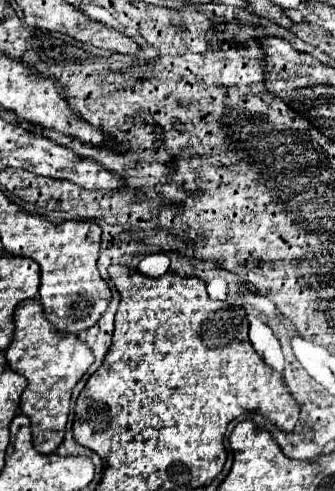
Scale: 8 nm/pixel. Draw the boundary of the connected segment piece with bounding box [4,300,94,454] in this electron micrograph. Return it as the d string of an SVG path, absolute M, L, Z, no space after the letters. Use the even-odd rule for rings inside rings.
M24 300L16 306L14 324L14 338L4 354L12 370L28 380L28 386L22 392L20 410L32 420L34 448L40 454L52 454L64 440L72 390L94 362L94 356L76 334L64 334L58 328L52 328L44 316L42 304L36 300Z

